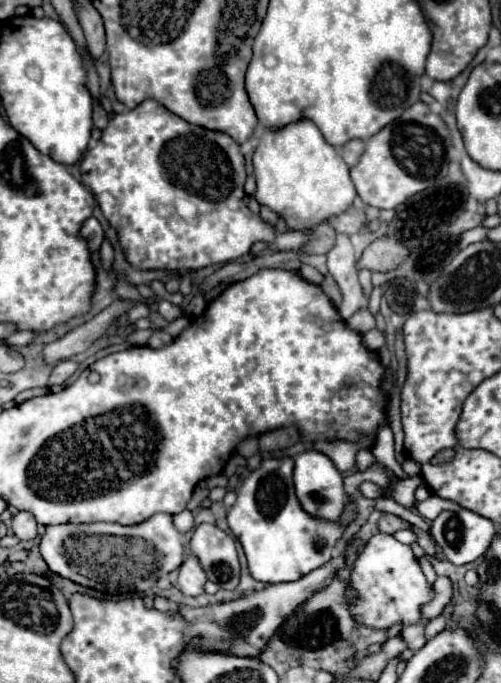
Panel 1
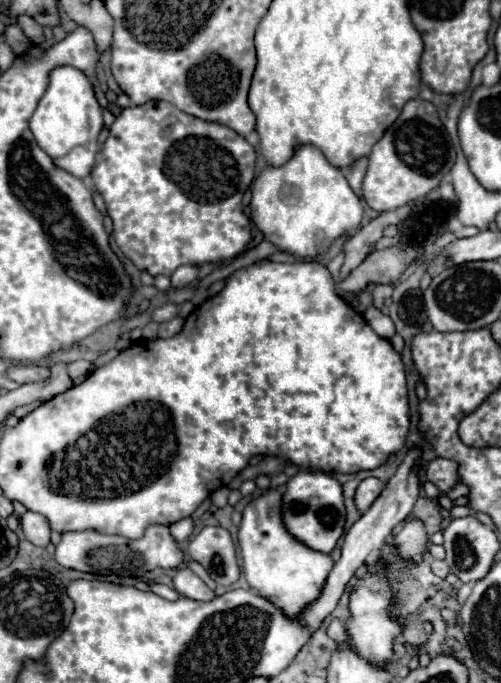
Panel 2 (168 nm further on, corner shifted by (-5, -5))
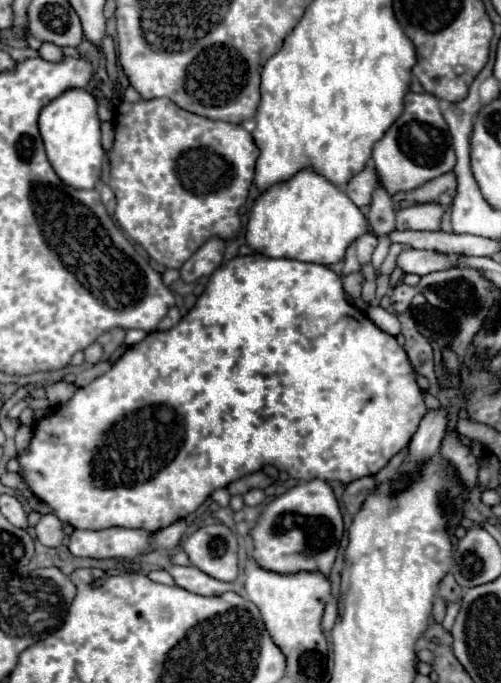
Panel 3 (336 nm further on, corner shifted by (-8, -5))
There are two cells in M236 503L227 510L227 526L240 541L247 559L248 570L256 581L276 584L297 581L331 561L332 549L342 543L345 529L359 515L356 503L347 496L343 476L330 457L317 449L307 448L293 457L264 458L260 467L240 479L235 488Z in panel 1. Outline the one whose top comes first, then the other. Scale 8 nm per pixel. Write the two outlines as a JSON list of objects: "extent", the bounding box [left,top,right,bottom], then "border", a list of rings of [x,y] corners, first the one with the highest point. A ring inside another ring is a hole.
[{"extent":[294,448,347,520],"border":[[[307,448],[294,456],[294,488],[302,508],[310,515],[336,520],[344,510],[347,502],[347,491],[343,476],[330,457],[317,449]]]},{"extent":[227,458,359,584],"border":[[[264,458],[260,467],[240,479],[235,488],[236,503],[227,510],[227,526],[240,541],[248,570],[256,581],[276,584],[297,581],[331,561],[332,549],[342,543],[345,529],[359,515],[356,503],[347,496],[344,510],[336,520],[310,515],[300,503],[294,488],[294,458]]]}]

